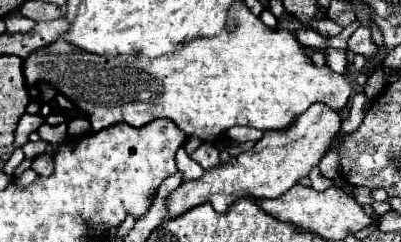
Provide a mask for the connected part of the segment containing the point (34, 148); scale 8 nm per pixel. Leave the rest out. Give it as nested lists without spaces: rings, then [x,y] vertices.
[[[39,139],[37,143],[25,143],[23,145],[23,153],[27,155],[27,159],[33,159],[33,157],[37,157],[37,155],[41,155],[41,153],[45,153],[45,149],[47,149],[47,141],[43,141],[43,139]]]

